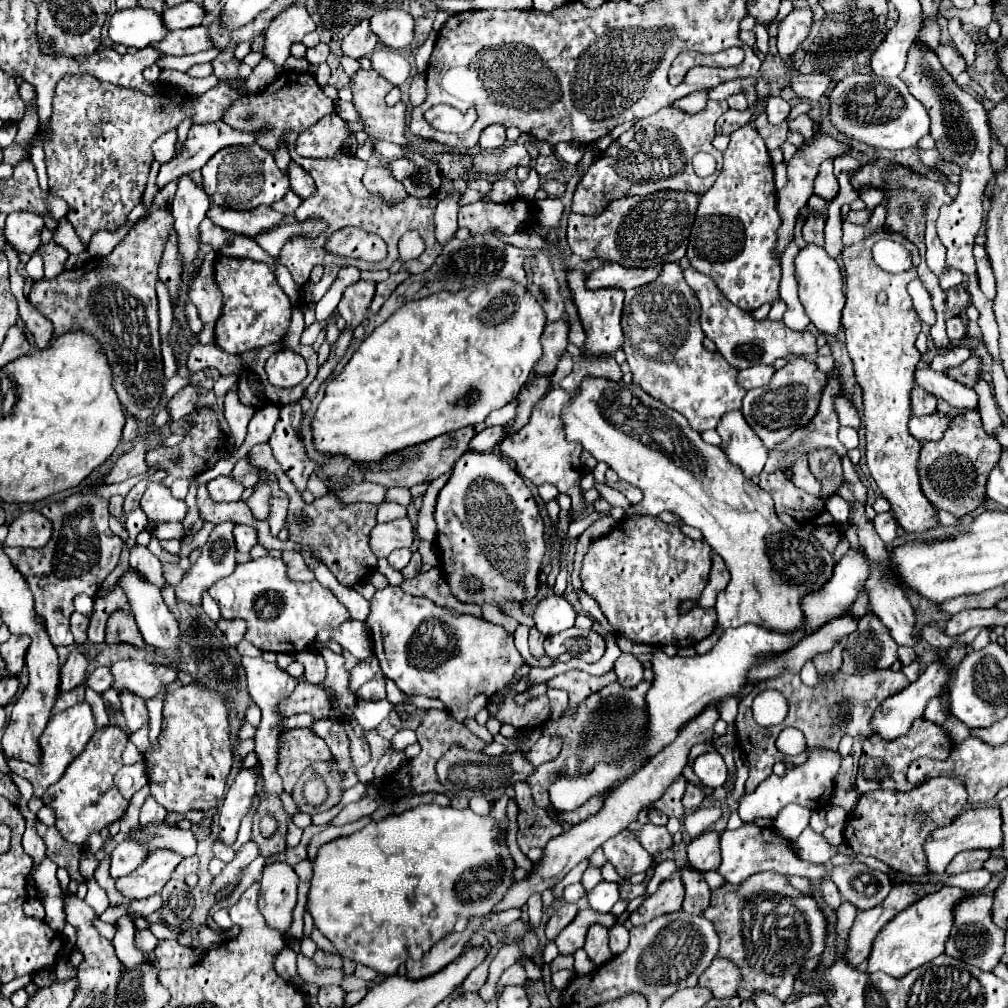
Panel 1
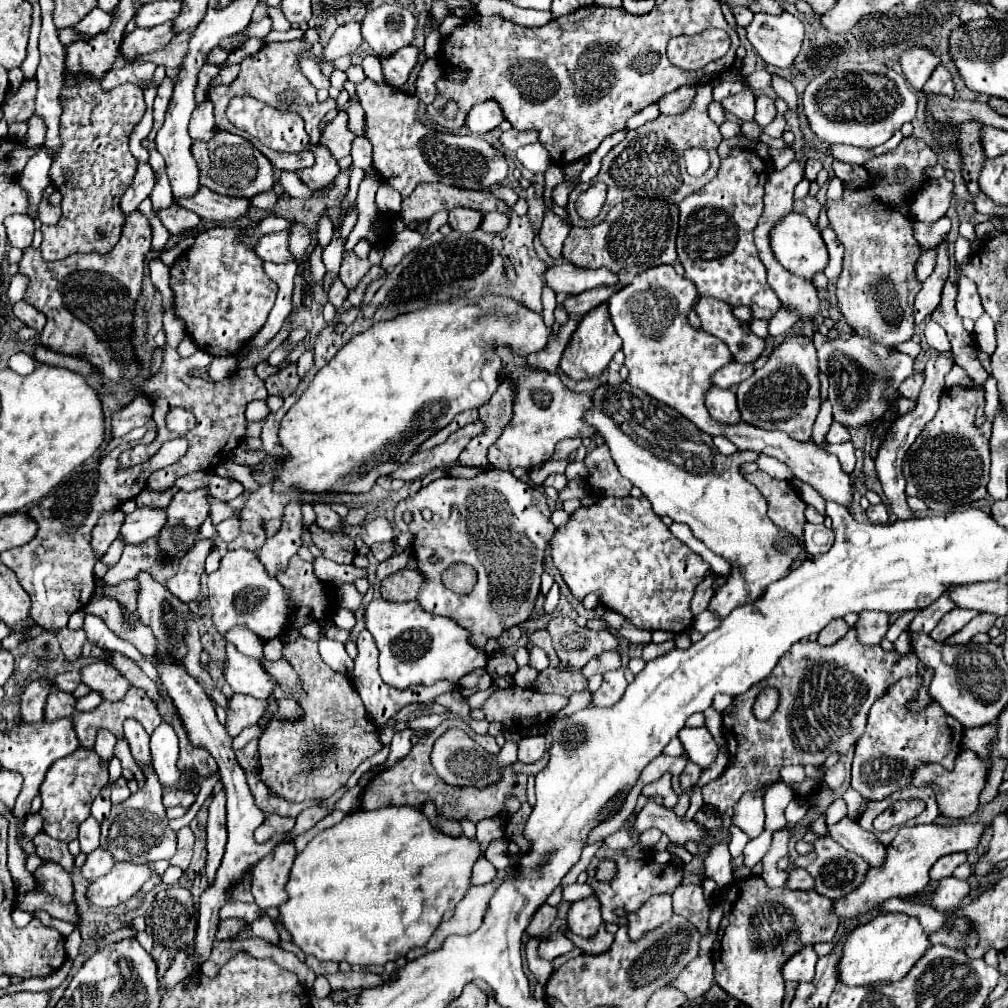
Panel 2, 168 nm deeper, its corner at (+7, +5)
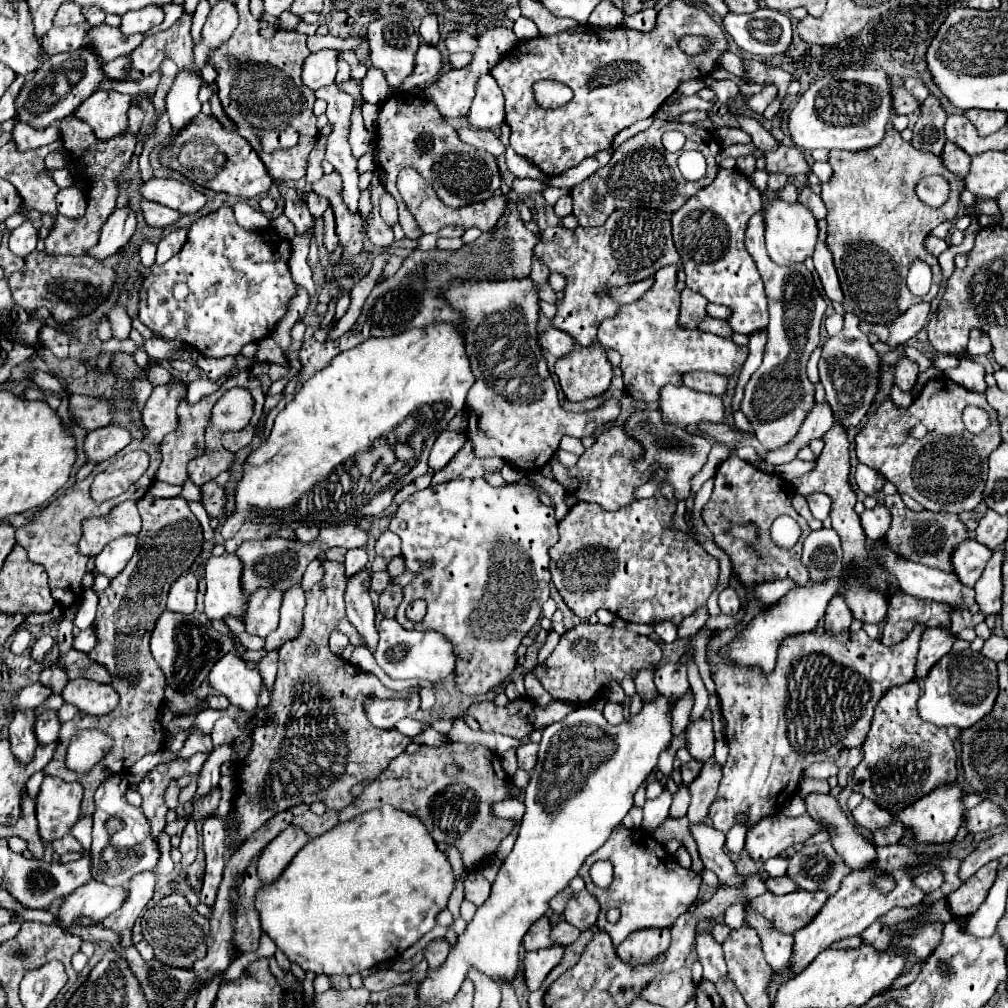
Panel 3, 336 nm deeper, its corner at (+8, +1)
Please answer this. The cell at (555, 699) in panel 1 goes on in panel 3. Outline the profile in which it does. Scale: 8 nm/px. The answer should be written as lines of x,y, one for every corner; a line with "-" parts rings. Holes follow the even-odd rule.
580,623
560,637
560,643
552,651
552,655
546,659
546,663
534,669
534,675
554,699
582,707
590,705
598,695
602,695
610,681
620,683
624,675
638,673
640,669
654,671
660,659
662,649
650,637
638,635
628,629
614,629
602,623

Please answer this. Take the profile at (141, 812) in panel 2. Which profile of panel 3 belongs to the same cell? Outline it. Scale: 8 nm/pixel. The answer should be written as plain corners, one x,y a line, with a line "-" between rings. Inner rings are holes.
115,775
104,781
96,795
96,811
94,811
94,829
92,829
92,877
96,881
106,883
108,887
126,885
136,873
152,869
158,859
160,851
158,845
150,837
150,825
140,807
132,807
125,798
128,780
123,775

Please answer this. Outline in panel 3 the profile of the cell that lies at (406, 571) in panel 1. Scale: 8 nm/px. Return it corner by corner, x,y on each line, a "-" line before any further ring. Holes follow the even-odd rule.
372,573
370,589
372,589
372,591
376,591
376,593
380,595
380,593
386,589
388,581
390,581
390,575
388,575
388,573

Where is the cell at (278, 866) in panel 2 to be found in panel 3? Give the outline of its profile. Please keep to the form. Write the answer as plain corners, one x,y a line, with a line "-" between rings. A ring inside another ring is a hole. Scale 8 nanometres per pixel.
288,825
284,831
280,831
280,835
276,835
260,855
258,875
262,883
268,885
268,881
280,877
284,867
292,861
296,851
300,851
308,839
310,835
304,833
304,829
300,829
298,825

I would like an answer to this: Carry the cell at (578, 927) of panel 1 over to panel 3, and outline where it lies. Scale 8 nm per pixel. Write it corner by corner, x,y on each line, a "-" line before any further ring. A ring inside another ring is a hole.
554,945
552,949
530,951
524,955
524,981
528,991
536,991
542,987
546,975
560,963
562,953
564,949
560,945

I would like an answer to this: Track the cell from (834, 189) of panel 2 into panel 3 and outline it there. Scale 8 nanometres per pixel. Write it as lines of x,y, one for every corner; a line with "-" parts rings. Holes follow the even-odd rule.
816,161
816,163
812,163
810,169
820,181
828,181
832,177
832,167
826,161

